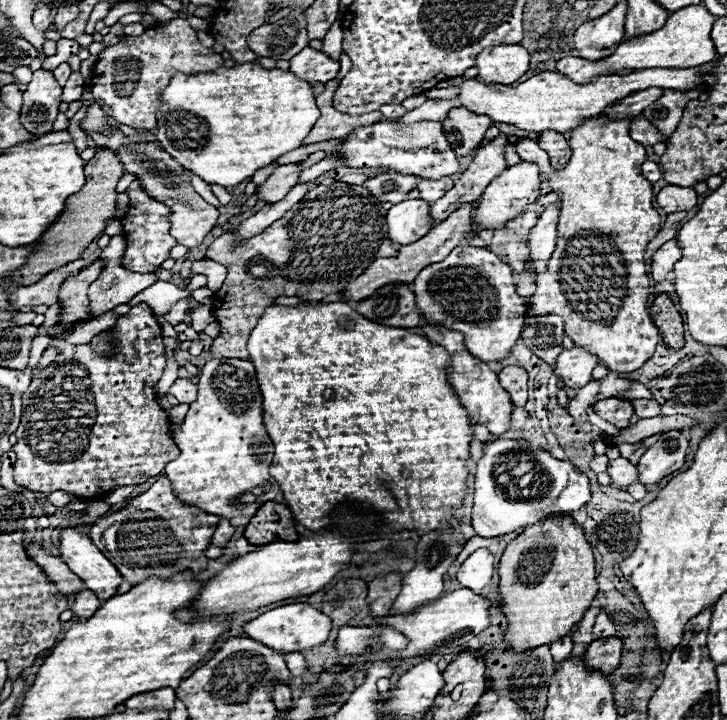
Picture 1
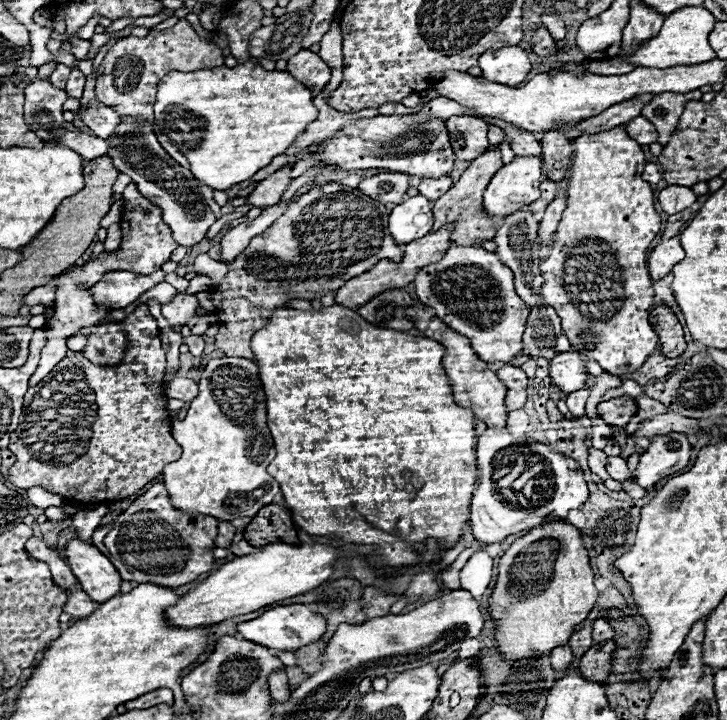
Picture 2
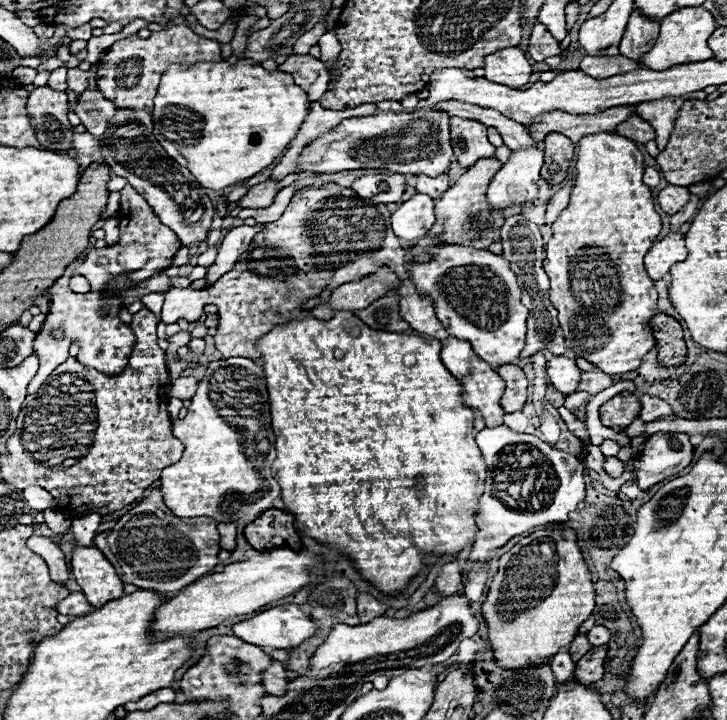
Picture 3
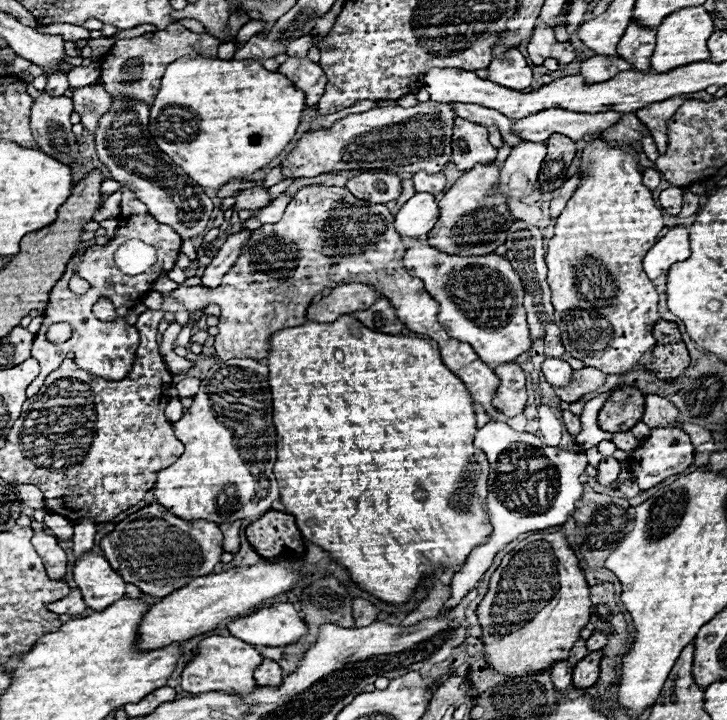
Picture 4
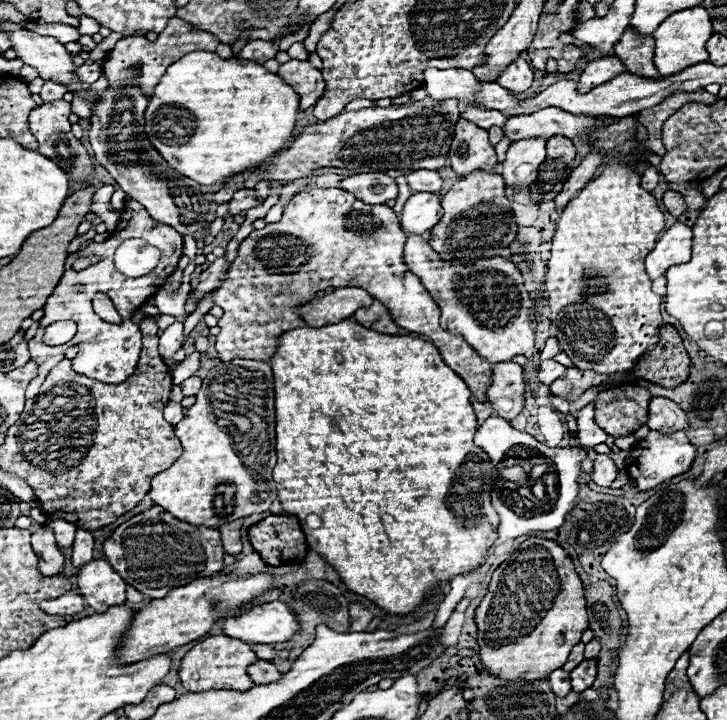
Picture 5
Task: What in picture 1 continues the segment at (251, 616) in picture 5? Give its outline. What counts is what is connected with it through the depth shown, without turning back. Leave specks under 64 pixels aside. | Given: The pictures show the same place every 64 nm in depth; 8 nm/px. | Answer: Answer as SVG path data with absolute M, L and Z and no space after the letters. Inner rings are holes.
M286 604L250 620L248 624L244 624L244 630L250 638L266 644L268 648L288 654L288 652L300 652L300 650L324 644L330 636L332 620L310 604Z

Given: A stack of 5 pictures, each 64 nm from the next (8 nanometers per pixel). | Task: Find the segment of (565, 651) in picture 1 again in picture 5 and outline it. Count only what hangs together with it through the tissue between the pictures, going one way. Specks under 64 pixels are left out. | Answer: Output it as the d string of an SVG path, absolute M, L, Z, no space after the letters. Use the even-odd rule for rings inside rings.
M556 668L550 676L548 676L550 684L552 684L552 690L556 692L556 696L564 698L572 688L570 688L570 672L562 670L562 668Z

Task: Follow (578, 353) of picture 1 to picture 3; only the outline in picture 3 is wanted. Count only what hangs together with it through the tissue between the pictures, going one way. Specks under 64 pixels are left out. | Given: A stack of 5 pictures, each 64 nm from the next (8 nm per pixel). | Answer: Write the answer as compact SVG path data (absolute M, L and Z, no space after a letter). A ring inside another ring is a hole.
M552 356L546 364L548 378L552 386L562 394L572 394L578 388L582 370L576 366L576 358L566 356Z

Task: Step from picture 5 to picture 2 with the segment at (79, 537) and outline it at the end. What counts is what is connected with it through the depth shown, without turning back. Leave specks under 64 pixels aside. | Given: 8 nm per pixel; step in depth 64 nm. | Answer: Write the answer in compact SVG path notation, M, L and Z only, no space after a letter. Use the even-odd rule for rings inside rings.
M98 504L98 506L92 506L92 508L86 508L78 514L74 514L74 528L78 532L78 536L82 540L90 540L92 532L98 528L102 516L106 516L108 512L108 504Z

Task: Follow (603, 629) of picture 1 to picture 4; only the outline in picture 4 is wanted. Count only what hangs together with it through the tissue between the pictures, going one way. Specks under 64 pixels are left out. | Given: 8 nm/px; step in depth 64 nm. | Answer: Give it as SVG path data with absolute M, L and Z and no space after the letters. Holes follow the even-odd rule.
M594 630L594 632L592 632L592 636L586 640L586 646L588 646L588 650L590 650L590 652L592 652L592 650L602 650L606 642L608 642L608 636L606 636L606 632Z

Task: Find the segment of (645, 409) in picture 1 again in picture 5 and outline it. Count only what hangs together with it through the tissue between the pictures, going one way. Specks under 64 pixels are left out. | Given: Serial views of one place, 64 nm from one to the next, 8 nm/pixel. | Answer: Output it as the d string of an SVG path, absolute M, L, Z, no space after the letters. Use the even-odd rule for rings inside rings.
M652 396L648 406L646 426L658 432L676 432L676 430L684 430L688 422L684 410L676 402L662 396Z

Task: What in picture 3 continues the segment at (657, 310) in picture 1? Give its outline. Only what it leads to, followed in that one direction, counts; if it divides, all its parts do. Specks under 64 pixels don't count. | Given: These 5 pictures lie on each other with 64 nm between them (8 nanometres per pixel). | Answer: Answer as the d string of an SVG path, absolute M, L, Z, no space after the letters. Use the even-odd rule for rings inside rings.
M656 314L650 320L650 326L656 336L658 360L664 366L680 366L686 358L686 344L682 338L682 326L678 320L666 314Z

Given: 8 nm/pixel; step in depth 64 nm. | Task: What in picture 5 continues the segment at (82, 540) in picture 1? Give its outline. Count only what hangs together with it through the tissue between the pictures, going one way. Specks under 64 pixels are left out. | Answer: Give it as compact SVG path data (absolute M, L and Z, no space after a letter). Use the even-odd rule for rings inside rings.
M90 560L78 570L78 588L90 608L106 612L110 606L126 602L126 582L106 560Z

